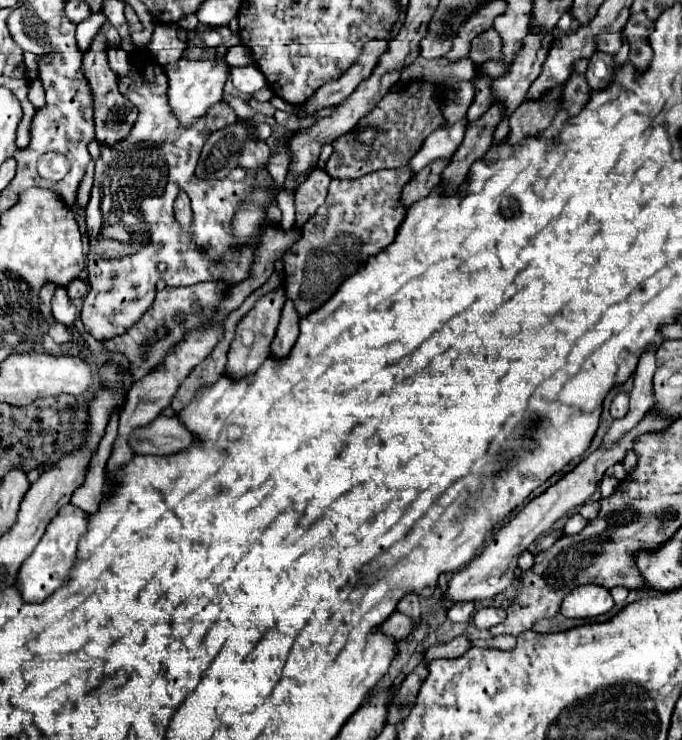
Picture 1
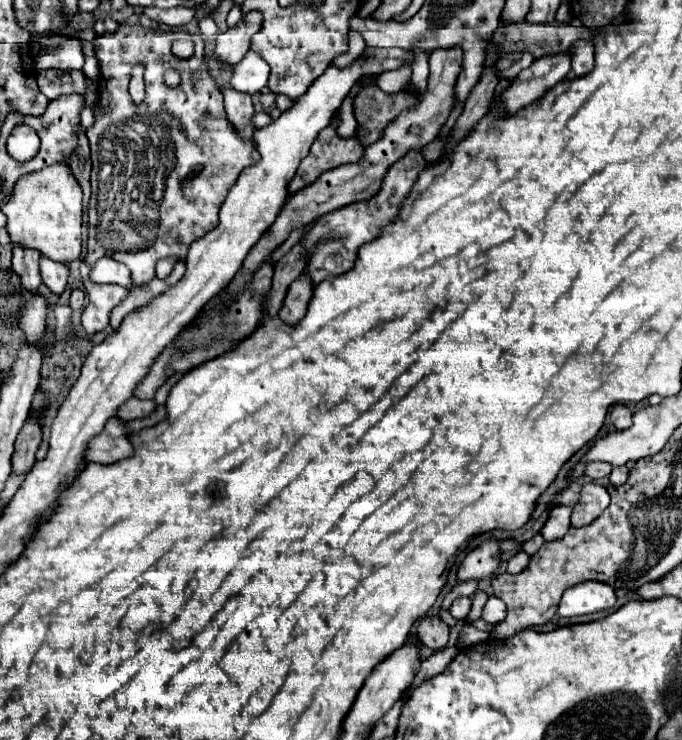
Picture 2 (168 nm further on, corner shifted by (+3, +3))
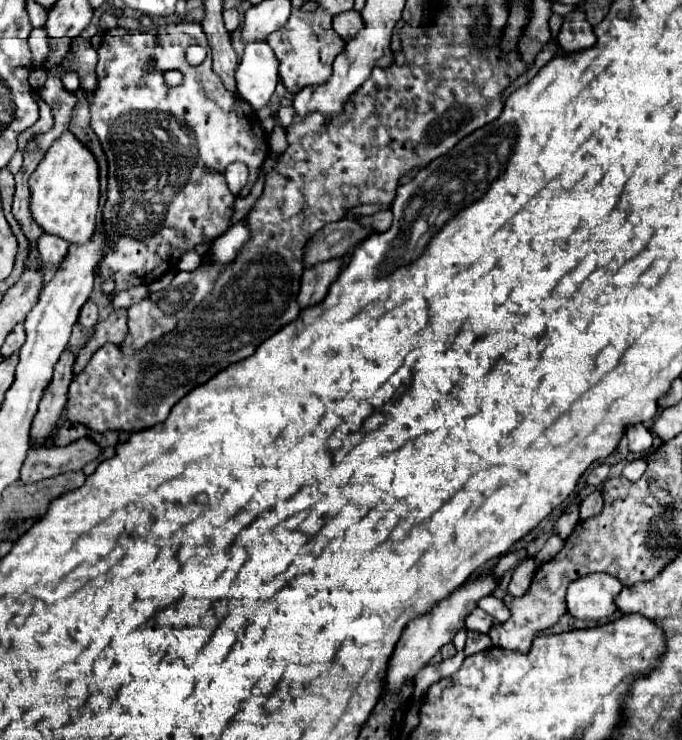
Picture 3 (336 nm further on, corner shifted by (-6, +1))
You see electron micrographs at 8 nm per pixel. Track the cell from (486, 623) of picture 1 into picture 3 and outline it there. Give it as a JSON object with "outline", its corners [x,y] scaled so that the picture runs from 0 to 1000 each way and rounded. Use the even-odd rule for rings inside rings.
{"outline":[[[723,803],[705,808],[705,811],[702,811],[702,822],[708,822],[717,832],[723,832],[726,841],[740,841],[740,838],[749,832],[749,827],[746,827],[746,822],[738,816],[738,811],[726,808]]]}

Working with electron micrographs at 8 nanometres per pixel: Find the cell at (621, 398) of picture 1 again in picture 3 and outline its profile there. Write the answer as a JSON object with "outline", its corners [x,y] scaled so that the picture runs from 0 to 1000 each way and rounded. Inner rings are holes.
{"outline":[[[928,573],[928,576],[922,576],[916,586],[919,586],[919,592],[922,592],[922,608],[925,608],[928,614],[946,611],[946,608],[952,608],[955,600],[957,600],[957,589],[955,589],[952,578],[946,578],[943,573]]]}

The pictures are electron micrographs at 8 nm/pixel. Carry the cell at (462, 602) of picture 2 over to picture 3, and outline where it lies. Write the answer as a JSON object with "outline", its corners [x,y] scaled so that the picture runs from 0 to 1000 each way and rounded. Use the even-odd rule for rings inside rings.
{"outline":[[[696,822],[685,838],[682,838],[682,849],[685,851],[699,851],[699,854],[717,854],[717,849],[723,846],[723,835],[717,830],[711,830],[708,824]]]}

